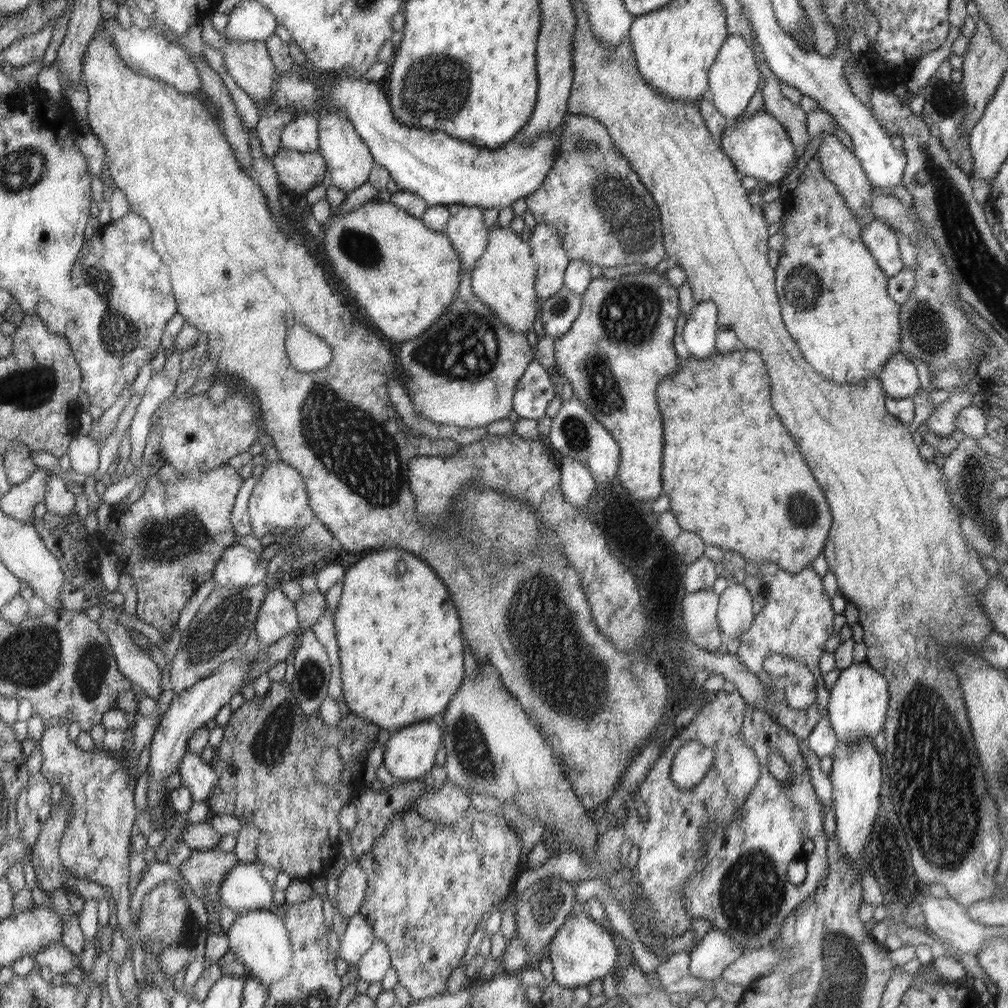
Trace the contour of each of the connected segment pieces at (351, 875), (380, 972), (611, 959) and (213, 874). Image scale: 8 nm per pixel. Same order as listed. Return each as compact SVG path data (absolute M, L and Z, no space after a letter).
M359 859L347 862L346 868L338 880L336 894L337 909L345 920L350 920L354 913L358 913L367 890L367 877L360 867Z
M375 938L365 956L356 964L359 979L369 984L380 982L391 967L389 949L382 939Z
M577 912L558 927L558 931L549 946L545 957L552 961L554 967L554 980L556 984L566 988L588 986L592 980L604 980L616 970L618 961L618 946L613 935L605 927L592 921L588 913Z
M214 848L207 852L192 851L192 856L179 867L186 883L192 887L194 895L205 902L220 899L220 892L228 872L239 861L234 852Z

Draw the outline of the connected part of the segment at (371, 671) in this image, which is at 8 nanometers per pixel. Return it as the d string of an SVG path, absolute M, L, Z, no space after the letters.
M398 547L369 553L347 567L342 596L334 606L334 628L340 649L342 690L350 712L379 728L395 731L441 717L464 682L464 638L460 613L448 600L448 589L424 561Z

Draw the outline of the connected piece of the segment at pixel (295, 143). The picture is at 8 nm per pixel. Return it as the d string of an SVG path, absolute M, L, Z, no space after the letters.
M302 112L280 131L280 146L298 152L319 152L319 128L315 112Z

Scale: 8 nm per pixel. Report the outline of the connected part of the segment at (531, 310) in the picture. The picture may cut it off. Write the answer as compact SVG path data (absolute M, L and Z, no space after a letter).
M510 226L489 227L489 244L482 253L482 257L476 261L476 267L472 269L472 290L476 298L486 303L496 315L513 330L528 334L528 328L532 328L534 316L536 316L536 286L537 286L537 262L533 258L532 246L528 246L526 240L522 240L518 233L512 231Z

